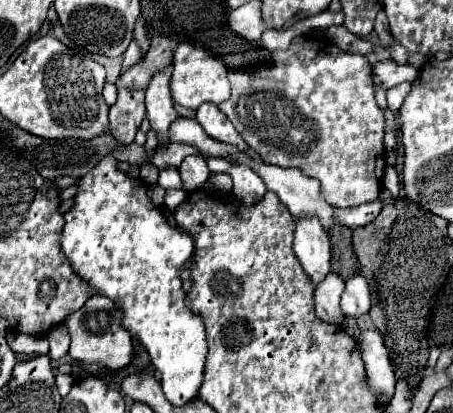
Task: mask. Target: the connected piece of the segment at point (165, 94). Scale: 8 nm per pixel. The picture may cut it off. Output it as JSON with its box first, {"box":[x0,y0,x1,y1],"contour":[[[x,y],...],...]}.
{"box":[145,65,179,147],"contour":[[[173,65],[165,71],[157,71],[145,91],[145,105],[147,105],[147,119],[151,129],[157,133],[159,147],[169,145],[169,127],[175,119],[179,119],[177,111],[173,109],[173,99],[169,95],[169,79],[173,73]]]}

